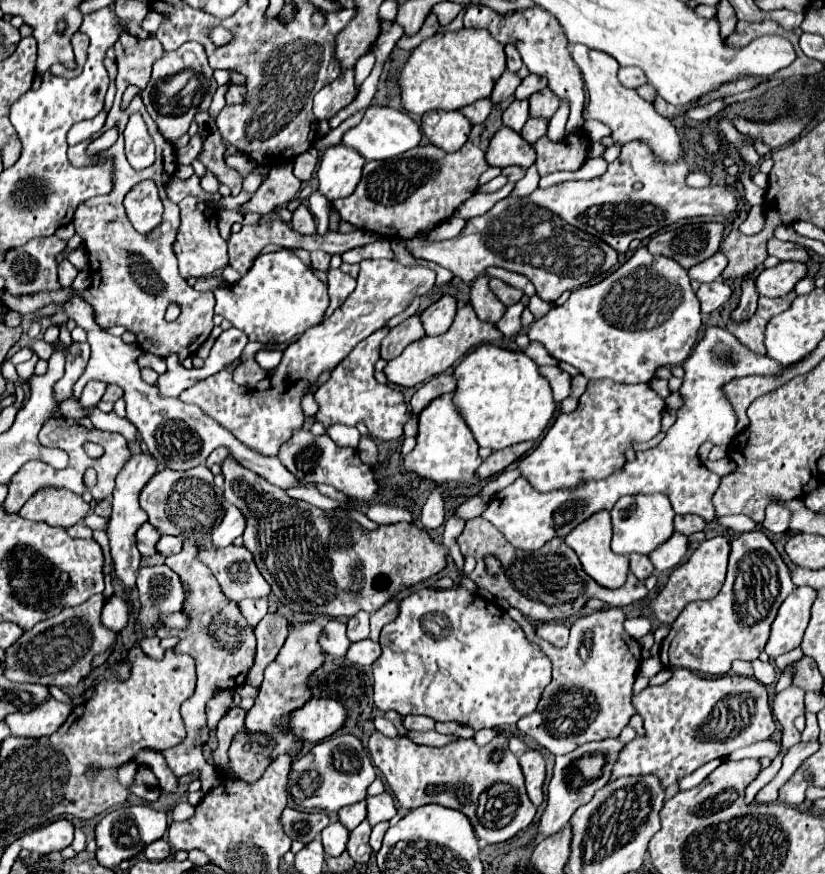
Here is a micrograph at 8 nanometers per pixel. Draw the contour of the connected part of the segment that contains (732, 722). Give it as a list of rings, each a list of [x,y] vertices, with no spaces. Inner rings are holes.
[[[674,669],[670,681],[658,687],[648,685],[644,691],[634,695],[632,703],[638,715],[644,719],[646,735],[636,737],[622,749],[620,759],[612,771],[612,781],[618,777],[626,777],[626,775],[656,775],[660,777],[664,787],[670,787],[678,783],[680,777],[690,775],[692,771],[706,765],[708,761],[724,759],[732,751],[752,745],[756,741],[764,741],[776,731],[776,721],[768,705],[766,687],[758,683],[754,677],[724,675],[716,679],[706,679],[688,669]]]

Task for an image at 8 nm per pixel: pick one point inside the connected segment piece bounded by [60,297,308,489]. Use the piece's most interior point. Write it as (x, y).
(180, 436)

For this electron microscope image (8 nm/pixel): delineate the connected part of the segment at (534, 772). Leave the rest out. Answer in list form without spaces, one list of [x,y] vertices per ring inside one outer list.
[[[528,749],[524,755],[520,755],[520,765],[522,765],[524,777],[526,777],[528,797],[538,807],[544,801],[544,793],[542,793],[542,785],[544,785],[544,777],[546,777],[544,757],[536,749]]]

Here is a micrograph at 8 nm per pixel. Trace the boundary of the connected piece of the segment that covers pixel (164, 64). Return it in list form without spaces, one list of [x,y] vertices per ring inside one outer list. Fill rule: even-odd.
[[[186,43],[176,51],[164,53],[164,57],[160,57],[160,61],[156,61],[156,65],[152,67],[152,77],[150,77],[144,93],[140,93],[140,95],[144,97],[146,111],[150,113],[150,117],[154,119],[154,123],[158,125],[158,129],[166,141],[174,143],[178,137],[182,137],[188,131],[188,127],[198,111],[208,111],[212,95],[218,87],[212,73],[214,71],[208,65],[208,57],[200,43]],[[178,73],[188,73],[186,83],[180,87],[176,83],[170,85]]]

